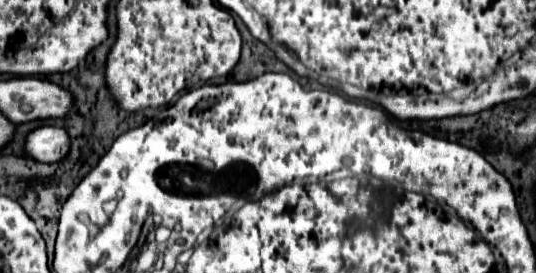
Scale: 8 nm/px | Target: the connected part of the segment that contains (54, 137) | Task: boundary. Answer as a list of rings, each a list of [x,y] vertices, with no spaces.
[[[43,125],[27,133],[25,155],[41,163],[57,163],[67,155],[67,133],[59,125]]]

